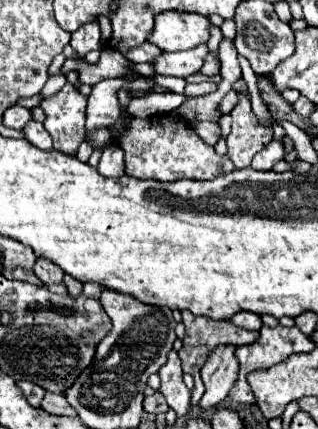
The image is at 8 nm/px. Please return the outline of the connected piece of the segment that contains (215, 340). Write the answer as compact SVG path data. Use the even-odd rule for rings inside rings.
M182 311L182 323L186 325L186 337L182 339L184 345L178 351L178 355L180 355L180 361L182 361L182 371L190 373L194 377L194 388L191 395L191 406L193 406L198 404L205 392L205 387L200 376L200 369L204 367L204 363L208 359L208 353L212 353L212 349L216 349L218 345L236 345L236 347L250 345L250 343L258 341L260 333L258 331L240 329L240 327L232 325L230 321L212 321L208 317L196 317L190 311Z

